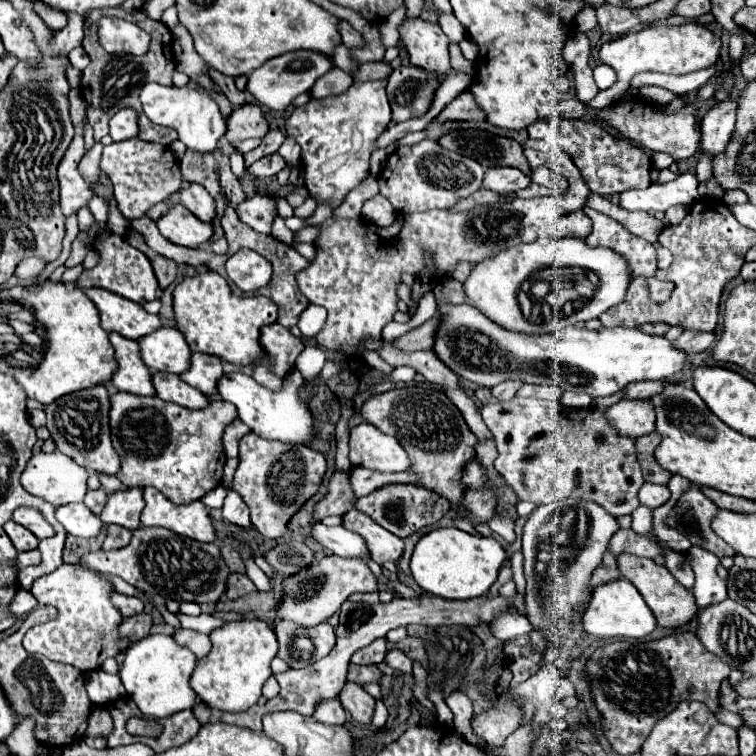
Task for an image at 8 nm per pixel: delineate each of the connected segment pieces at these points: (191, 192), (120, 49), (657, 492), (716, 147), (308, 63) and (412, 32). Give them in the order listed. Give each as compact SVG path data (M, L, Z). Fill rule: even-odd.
M186 183L180 191L180 203L190 209L198 219L210 223L216 215L216 205L210 193L200 183Z
M102 19L98 27L102 47L112 54L141 56L150 47L150 35L122 19Z
M644 483L638 491L638 499L640 499L640 505L644 505L648 509L656 509L656 507L664 505L670 499L670 491L668 491L666 485Z
M730 97L716 103L700 119L702 149L706 149L712 157L718 155L722 147L726 147L726 141L730 141L736 123L736 111L738 111L738 99Z
M290 51L284 55L278 55L270 61L266 61L262 67L252 71L248 75L248 91L266 107L274 111L284 111L300 93L308 93L316 79L320 79L324 73L328 73L334 67L332 57L318 53L318 51Z
M408 17L398 27L400 39L410 53L410 63L438 75L450 73L448 37L438 23L424 21L422 17Z

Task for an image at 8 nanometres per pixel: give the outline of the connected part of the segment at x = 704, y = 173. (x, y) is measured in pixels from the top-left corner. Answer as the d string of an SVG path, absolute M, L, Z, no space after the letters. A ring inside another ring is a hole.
M706 151L698 153L698 161L696 161L696 177L698 181L706 181L712 177L712 165L710 165L710 155Z

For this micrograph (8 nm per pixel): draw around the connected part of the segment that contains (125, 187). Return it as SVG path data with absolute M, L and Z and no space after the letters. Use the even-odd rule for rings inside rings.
M138 137L106 145L100 167L112 177L110 181L114 183L114 197L124 197L124 201L136 201L136 207L152 207L152 203L166 201L182 187L178 161L174 159L172 151L164 145L146 143Z

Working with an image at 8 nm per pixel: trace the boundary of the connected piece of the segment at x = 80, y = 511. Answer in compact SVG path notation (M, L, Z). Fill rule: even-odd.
M70 503L56 507L56 519L64 525L70 535L76 537L96 537L100 533L102 521L84 503Z

